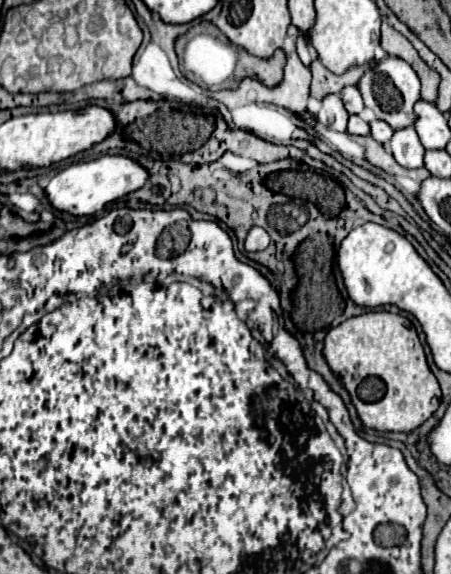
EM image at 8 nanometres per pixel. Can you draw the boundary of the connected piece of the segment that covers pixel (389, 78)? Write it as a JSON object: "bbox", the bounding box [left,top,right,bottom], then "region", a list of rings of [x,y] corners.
{"bbox":[358,55,420,129],"region":[[[386,55],[384,59],[366,67],[364,75],[360,77],[358,91],[362,93],[364,105],[368,109],[372,109],[378,119],[386,121],[392,129],[400,129],[400,127],[414,123],[412,107],[420,99],[420,79],[404,59],[398,59],[394,55]]]}

